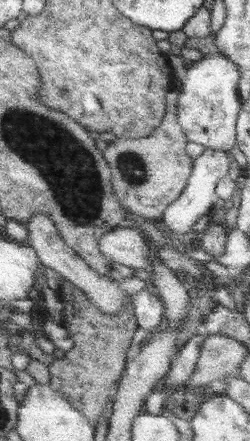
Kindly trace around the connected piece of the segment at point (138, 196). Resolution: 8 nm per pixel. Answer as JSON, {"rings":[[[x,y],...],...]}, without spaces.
{"rings":[[[180,91],[168,94],[167,117],[154,135],[138,139],[118,137],[105,152],[113,170],[113,182],[119,201],[124,208],[148,221],[163,221],[168,208],[183,196],[195,172],[195,160],[188,154],[188,143],[191,140],[180,126],[181,98]]]}

